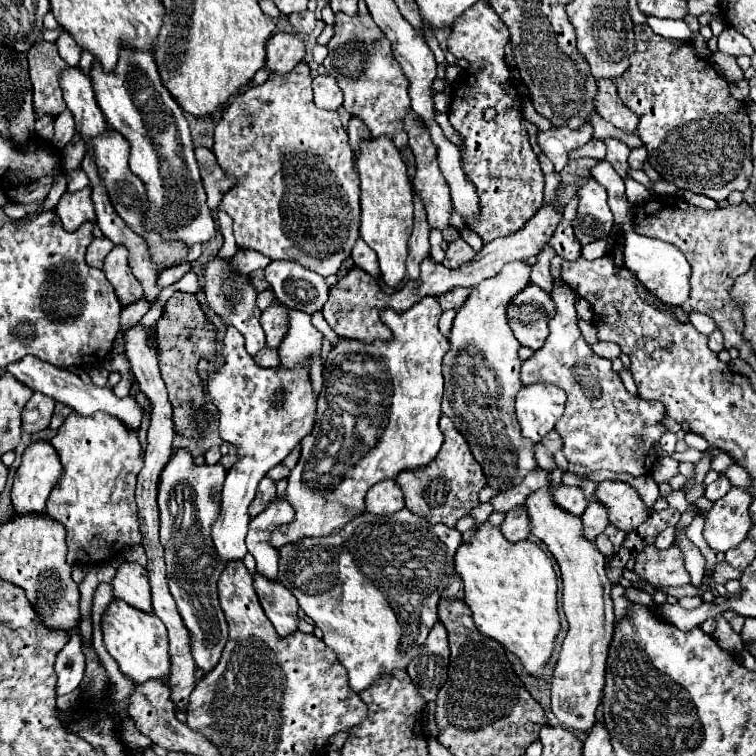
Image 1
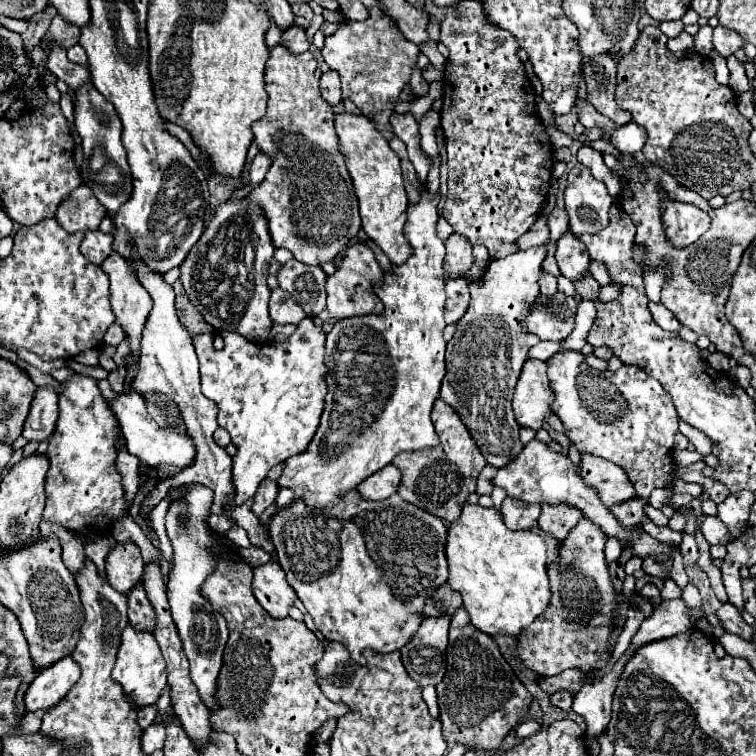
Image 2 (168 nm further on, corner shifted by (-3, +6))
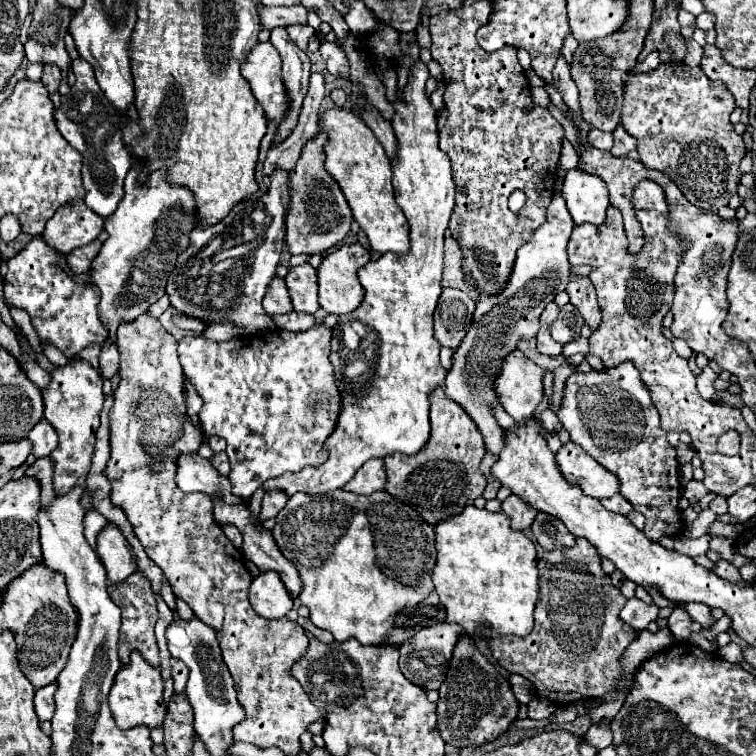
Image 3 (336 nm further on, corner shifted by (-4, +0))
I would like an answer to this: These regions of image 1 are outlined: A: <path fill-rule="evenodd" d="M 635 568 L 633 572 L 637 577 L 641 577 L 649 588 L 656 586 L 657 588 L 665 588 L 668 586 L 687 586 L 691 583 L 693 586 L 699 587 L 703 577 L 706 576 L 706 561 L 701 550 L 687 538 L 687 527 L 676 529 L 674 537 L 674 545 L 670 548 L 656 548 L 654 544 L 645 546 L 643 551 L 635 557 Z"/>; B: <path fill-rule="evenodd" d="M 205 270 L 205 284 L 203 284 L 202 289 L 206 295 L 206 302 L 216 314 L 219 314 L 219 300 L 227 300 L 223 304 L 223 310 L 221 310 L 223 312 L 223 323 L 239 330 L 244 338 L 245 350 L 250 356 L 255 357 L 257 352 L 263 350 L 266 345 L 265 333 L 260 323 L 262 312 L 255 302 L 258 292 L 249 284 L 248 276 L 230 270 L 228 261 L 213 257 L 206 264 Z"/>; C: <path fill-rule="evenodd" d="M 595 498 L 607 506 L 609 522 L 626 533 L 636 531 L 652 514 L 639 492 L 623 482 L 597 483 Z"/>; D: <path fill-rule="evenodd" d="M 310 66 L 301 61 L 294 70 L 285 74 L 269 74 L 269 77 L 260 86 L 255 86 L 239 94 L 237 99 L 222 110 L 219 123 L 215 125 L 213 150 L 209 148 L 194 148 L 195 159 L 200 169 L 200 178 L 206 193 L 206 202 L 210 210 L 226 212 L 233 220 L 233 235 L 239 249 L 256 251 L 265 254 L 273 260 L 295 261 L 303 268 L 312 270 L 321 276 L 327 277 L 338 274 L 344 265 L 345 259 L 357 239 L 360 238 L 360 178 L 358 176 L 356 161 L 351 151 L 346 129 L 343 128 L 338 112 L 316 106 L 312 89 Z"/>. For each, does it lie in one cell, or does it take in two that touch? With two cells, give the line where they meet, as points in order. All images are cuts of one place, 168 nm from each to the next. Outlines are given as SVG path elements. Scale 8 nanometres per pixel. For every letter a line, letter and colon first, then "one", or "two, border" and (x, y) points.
A: two, border (673, 545), (678, 547), (682, 555), (683, 564), (690, 576), (691, 582)
B: one
C: one
D: two, border (212, 150), (217, 165), (233, 181), (233, 184), (218, 203), (218, 208)

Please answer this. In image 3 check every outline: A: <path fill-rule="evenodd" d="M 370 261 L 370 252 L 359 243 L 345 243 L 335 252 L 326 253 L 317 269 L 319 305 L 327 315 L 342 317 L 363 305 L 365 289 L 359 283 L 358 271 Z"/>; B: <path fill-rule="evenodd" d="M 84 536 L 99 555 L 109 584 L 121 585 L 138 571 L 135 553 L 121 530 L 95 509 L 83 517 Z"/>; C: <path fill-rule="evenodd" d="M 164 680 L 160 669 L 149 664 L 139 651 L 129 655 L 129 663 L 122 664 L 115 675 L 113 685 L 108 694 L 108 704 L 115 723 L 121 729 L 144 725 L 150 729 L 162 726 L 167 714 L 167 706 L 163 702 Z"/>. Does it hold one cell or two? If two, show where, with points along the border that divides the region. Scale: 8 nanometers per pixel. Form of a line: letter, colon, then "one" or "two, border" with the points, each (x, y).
A: one
B: two, border (110, 524), (96, 536), (96, 550)
C: one

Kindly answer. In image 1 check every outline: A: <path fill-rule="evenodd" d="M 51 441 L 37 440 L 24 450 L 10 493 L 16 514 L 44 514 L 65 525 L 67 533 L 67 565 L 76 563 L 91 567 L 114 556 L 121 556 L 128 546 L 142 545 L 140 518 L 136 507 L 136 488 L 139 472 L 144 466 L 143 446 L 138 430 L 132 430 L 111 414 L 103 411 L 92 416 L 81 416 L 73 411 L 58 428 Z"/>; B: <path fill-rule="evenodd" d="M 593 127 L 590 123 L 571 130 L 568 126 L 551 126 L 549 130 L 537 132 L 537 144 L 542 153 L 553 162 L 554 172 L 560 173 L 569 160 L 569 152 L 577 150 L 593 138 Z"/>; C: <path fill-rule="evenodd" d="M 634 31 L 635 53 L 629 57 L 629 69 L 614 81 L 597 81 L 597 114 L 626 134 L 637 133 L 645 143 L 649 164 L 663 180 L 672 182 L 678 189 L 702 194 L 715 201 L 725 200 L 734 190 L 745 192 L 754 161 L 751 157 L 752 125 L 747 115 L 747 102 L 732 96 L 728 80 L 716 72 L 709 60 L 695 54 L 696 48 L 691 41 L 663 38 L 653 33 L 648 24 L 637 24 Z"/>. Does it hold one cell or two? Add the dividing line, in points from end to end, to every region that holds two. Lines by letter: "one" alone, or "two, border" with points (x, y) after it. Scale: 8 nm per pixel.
A: two, border (50, 441), (62, 464), (62, 473), (48, 494), (44, 512)
B: one
C: two, border (614, 81), (618, 96), (638, 118), (636, 132)

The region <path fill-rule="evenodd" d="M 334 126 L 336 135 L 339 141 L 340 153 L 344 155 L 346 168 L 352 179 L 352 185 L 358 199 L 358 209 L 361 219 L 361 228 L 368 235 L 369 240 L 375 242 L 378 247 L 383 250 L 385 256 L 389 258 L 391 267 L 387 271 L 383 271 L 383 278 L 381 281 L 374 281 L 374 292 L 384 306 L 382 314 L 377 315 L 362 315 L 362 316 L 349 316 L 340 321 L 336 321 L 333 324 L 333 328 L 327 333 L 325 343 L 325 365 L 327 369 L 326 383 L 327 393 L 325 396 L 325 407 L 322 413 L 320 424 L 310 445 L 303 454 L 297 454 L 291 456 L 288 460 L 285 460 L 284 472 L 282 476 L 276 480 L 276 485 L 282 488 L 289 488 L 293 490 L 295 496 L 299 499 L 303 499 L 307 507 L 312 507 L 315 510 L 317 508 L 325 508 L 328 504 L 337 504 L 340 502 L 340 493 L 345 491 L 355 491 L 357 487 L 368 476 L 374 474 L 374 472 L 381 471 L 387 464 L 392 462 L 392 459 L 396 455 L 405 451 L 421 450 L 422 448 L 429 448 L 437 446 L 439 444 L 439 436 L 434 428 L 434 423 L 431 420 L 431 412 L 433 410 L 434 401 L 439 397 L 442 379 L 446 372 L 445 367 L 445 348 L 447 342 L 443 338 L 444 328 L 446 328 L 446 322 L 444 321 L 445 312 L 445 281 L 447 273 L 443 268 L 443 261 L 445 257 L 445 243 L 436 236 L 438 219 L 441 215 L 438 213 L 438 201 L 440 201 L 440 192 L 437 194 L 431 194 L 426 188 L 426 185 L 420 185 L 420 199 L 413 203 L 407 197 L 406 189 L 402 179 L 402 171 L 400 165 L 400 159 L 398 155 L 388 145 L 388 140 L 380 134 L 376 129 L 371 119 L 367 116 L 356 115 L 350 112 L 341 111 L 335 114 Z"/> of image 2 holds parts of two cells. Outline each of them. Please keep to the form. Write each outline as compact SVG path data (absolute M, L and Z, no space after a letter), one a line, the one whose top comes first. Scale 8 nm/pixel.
M341 111L335 114L334 126L339 150L344 155L346 168L358 199L361 228L369 240L383 250L391 265L404 264L412 253L410 242L405 235L410 199L407 197L402 179L398 155L367 116Z
M420 185L420 199L413 203L412 200L408 203L407 209L407 222L405 225L405 235L410 242L412 253L407 258L404 264L391 265L389 270L383 271L383 278L381 281L374 281L374 292L384 306L382 314L377 315L362 315L362 316L349 316L340 321L336 321L333 324L333 328L327 333L325 343L325 365L327 369L326 383L327 393L325 396L325 407L322 413L320 424L310 445L303 454L297 454L291 456L288 460L285 460L284 472L282 476L276 480L276 485L282 488L289 488L293 490L295 496L299 499L303 499L307 507L312 507L315 510L317 508L325 508L328 504L337 504L340 502L340 493L345 491L355 491L357 487L368 476L374 474L374 472L381 471L387 464L392 462L392 459L396 455L405 451L421 450L422 448L429 448L437 446L439 444L439 436L434 428L434 423L431 420L431 412L433 410L434 401L439 397L442 379L446 372L445 367L445 348L447 342L443 338L444 328L446 328L446 322L444 321L445 312L445 281L447 273L443 268L443 261L445 257L445 243L436 236L438 219L441 215L438 213L438 201L440 201L440 192L437 194L431 194L426 188L426 185Z

